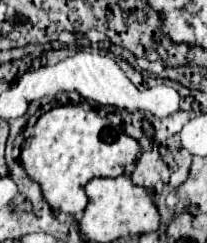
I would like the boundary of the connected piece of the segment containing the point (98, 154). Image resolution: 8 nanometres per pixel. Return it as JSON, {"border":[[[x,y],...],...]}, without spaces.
{"border":[[[65,104],[55,106],[53,110],[45,112],[31,128],[25,130],[25,142],[21,144],[21,164],[31,180],[35,180],[41,190],[43,198],[49,202],[51,208],[67,214],[81,214],[87,206],[85,184],[97,176],[121,176],[125,166],[133,164],[139,154],[139,144],[131,136],[123,132],[123,128],[115,128],[107,116],[99,114],[95,108],[85,104]]]}

